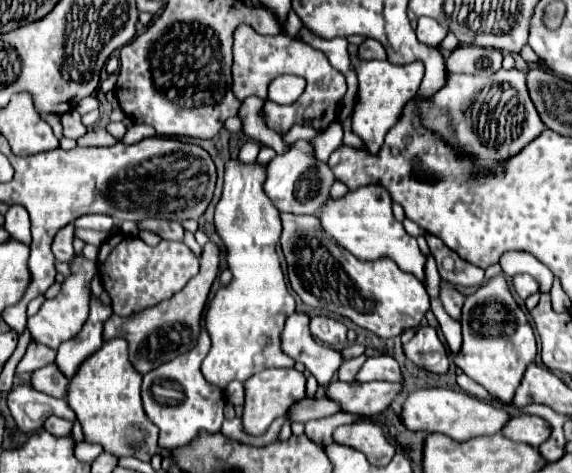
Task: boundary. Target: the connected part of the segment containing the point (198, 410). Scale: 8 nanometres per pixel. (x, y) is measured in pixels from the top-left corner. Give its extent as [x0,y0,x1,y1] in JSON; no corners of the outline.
[143,329,225,449]

